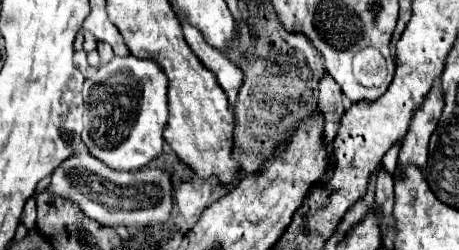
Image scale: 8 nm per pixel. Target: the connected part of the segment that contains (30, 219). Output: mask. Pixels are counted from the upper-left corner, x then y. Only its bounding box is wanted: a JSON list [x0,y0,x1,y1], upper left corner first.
[21,198,37,229]

